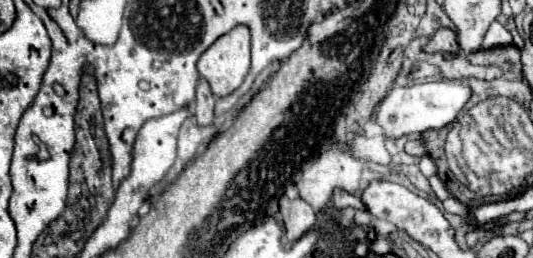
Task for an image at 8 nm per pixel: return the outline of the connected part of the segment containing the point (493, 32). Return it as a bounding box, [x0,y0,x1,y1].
[483,21,513,49]

